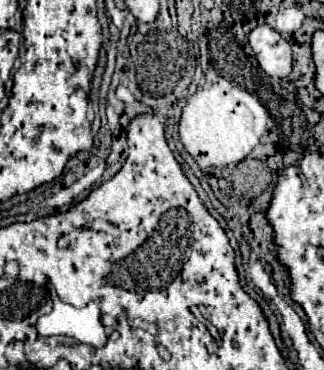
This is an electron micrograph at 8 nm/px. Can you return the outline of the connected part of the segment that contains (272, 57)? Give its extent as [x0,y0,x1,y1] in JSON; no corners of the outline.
[249,24,291,78]

